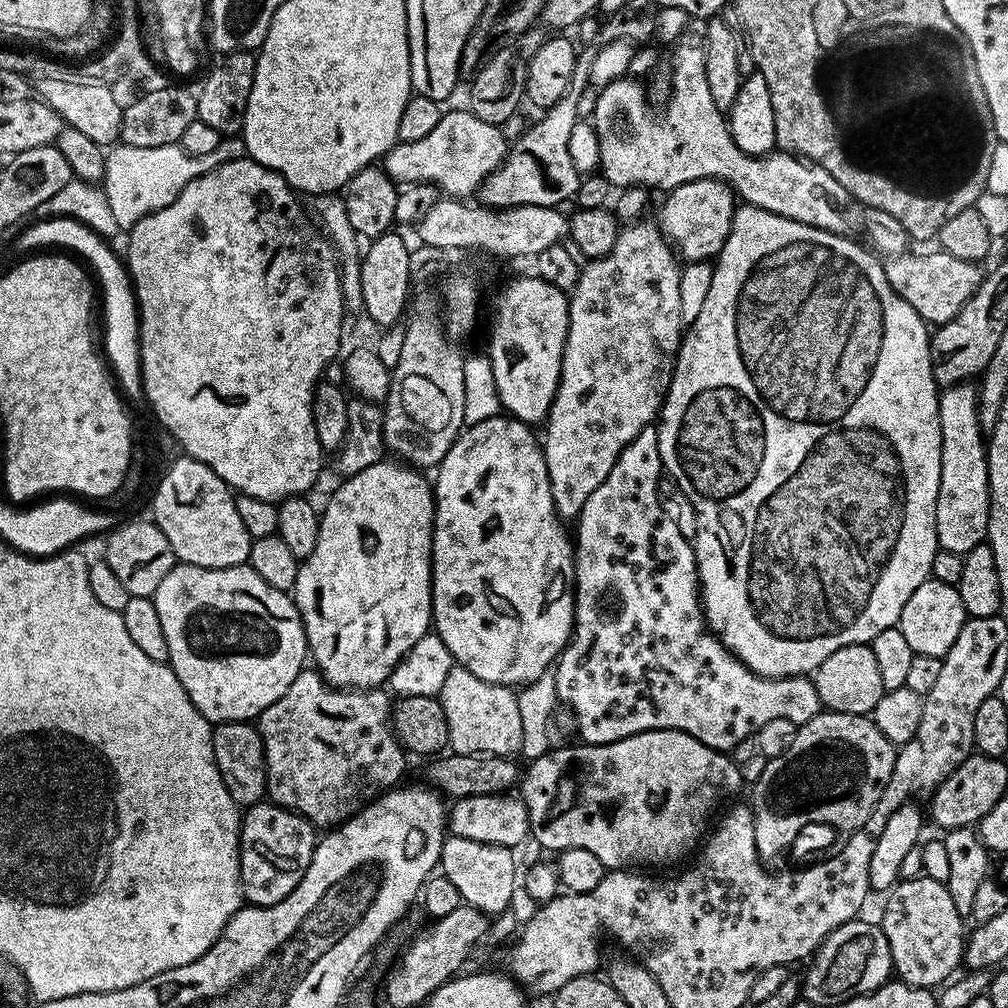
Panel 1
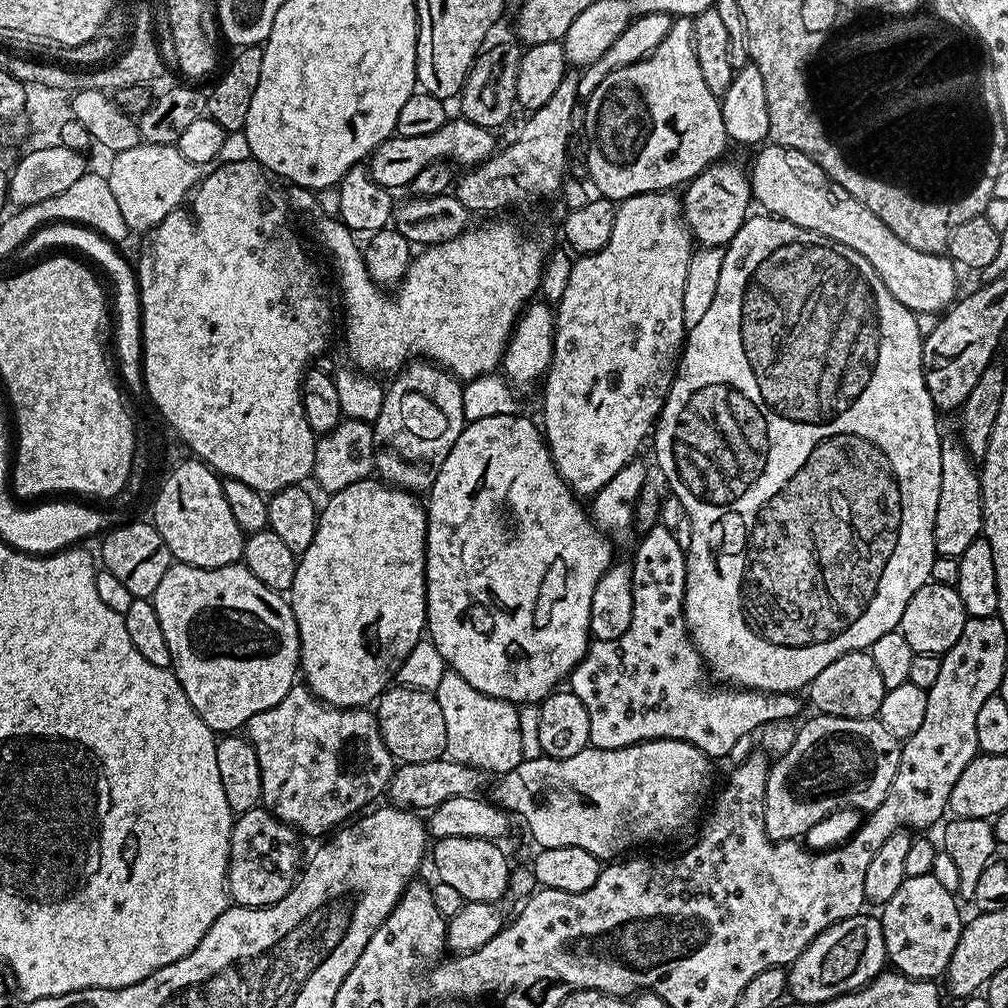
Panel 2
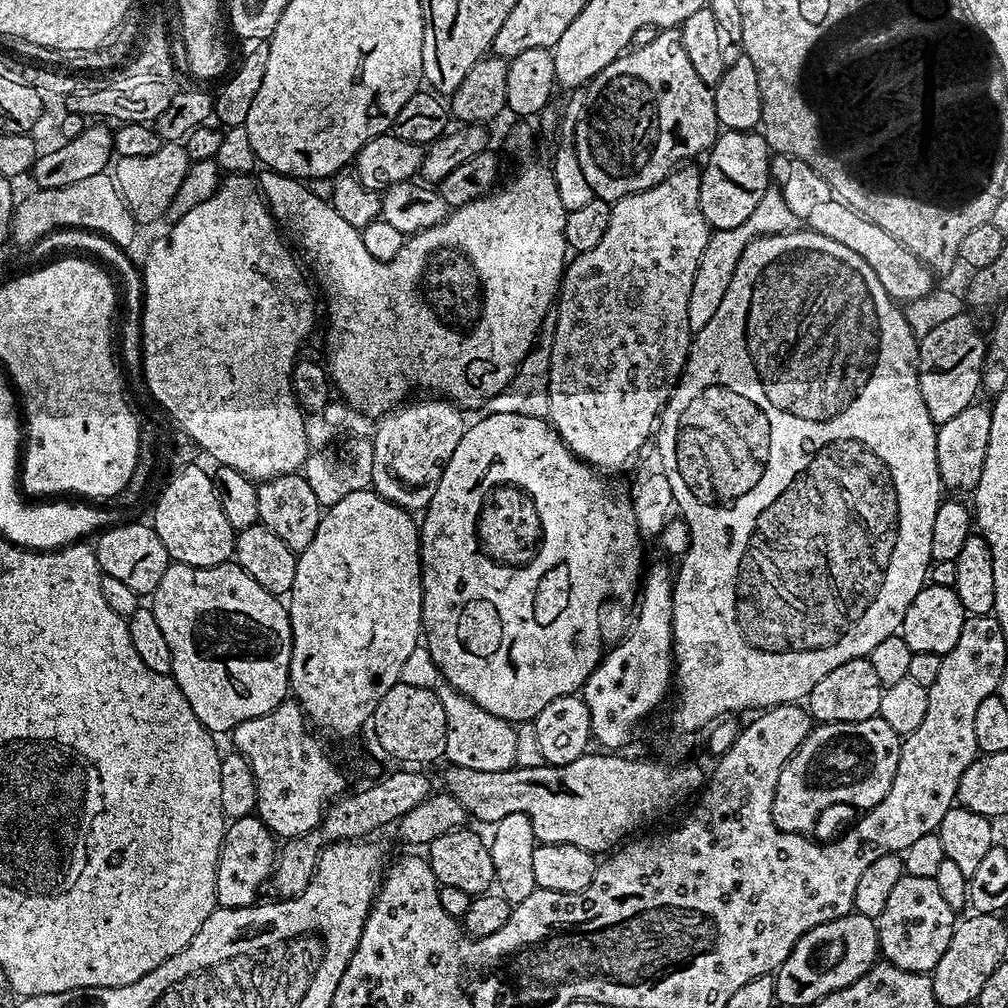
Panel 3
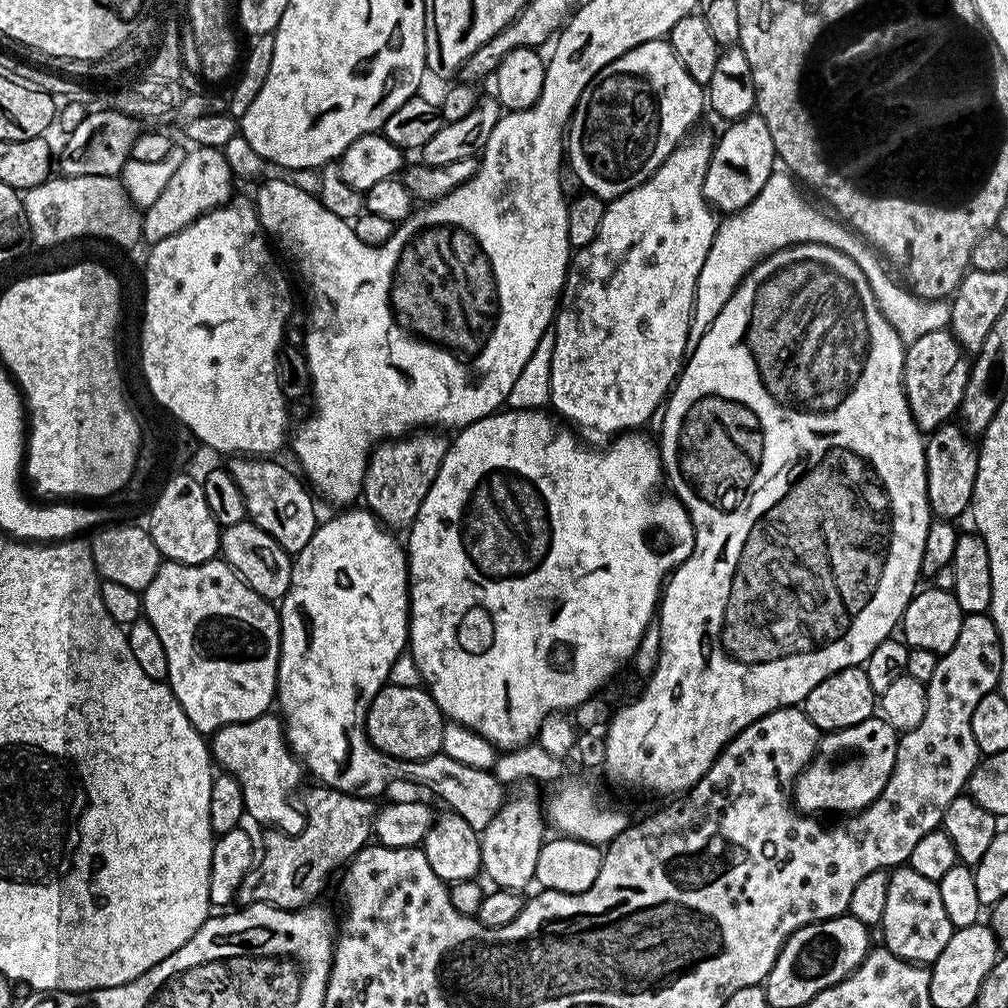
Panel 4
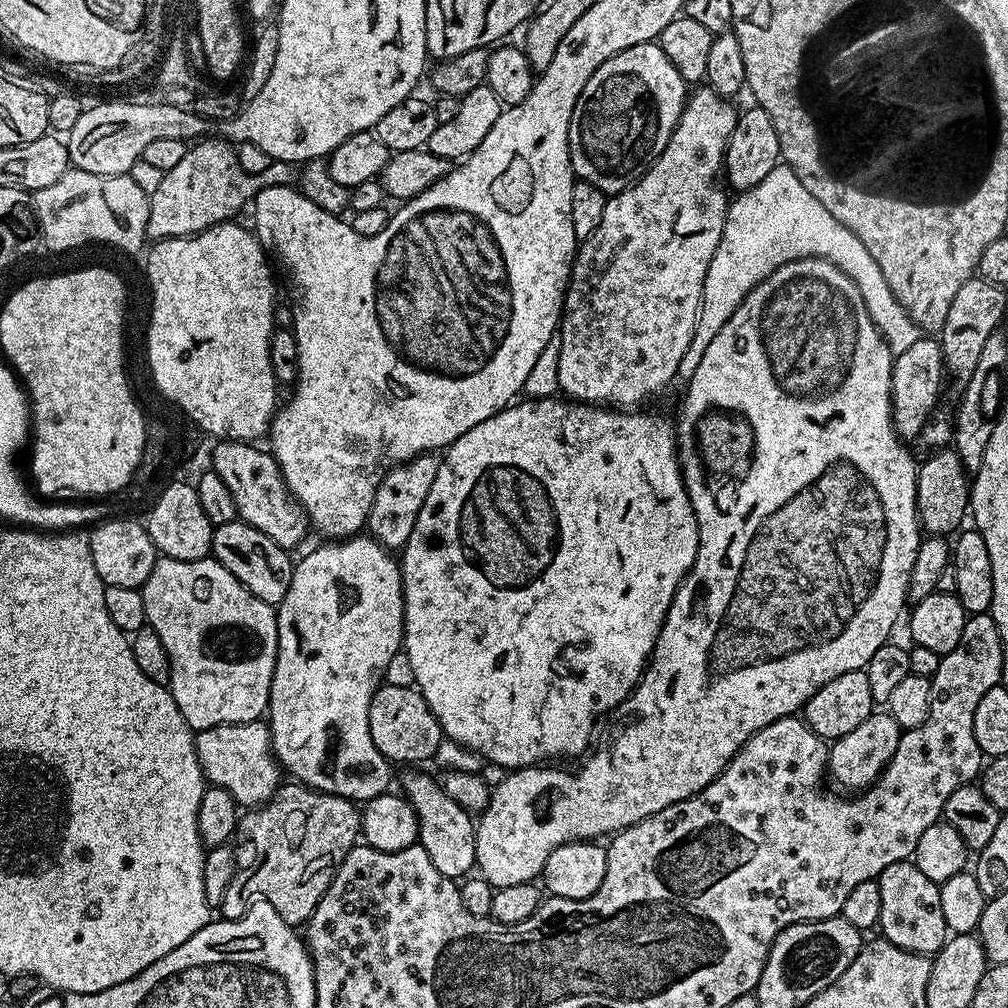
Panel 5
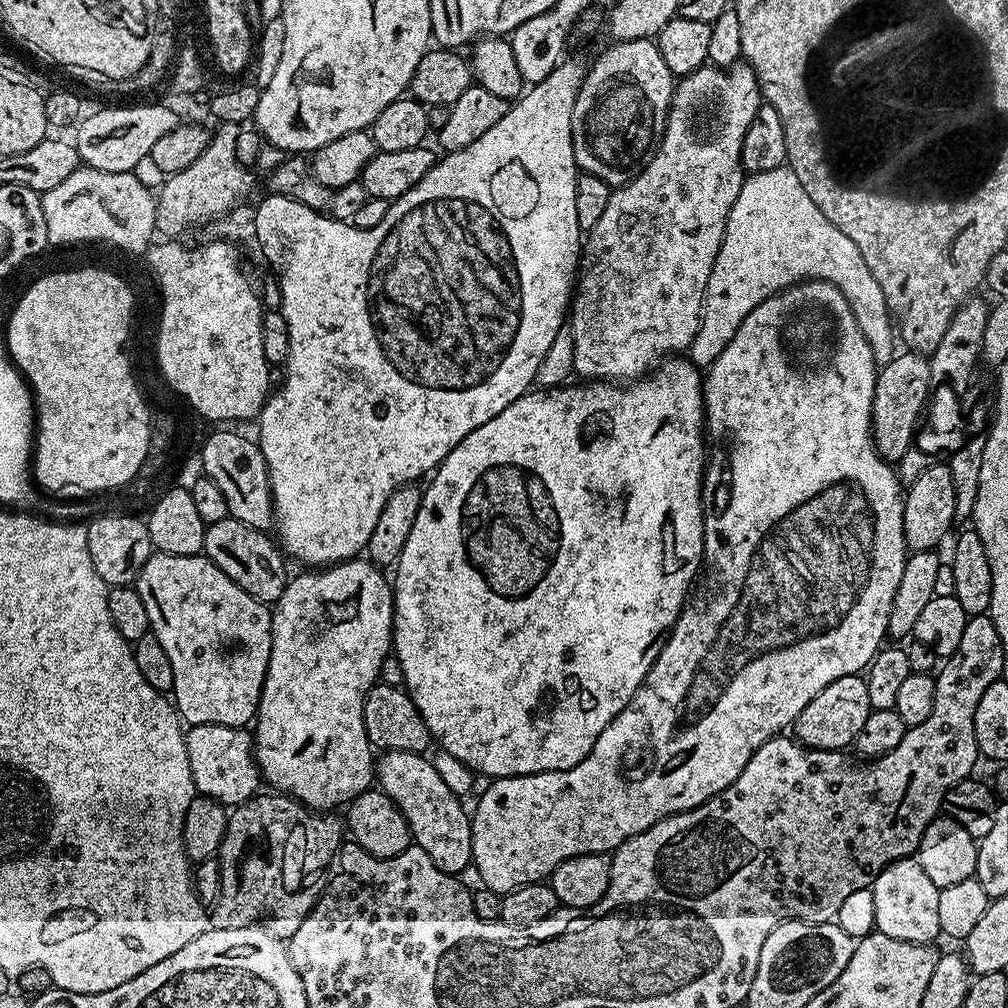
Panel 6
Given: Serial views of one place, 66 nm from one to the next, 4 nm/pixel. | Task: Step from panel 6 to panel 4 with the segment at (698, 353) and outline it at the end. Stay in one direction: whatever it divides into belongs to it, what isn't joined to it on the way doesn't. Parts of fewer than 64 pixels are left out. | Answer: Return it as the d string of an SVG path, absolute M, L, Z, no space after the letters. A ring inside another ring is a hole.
M773 170L770 174L770 178L766 182L766 186L762 186L762 190L758 193L758 198L754 198L754 202L750 202L742 210L725 215L723 219L717 223L714 242L710 246L710 254L706 254L706 263L702 266L702 274L698 274L698 286L696 287L696 297L694 298L694 306L696 308L692 312L690 334L688 335L689 349L694 349L698 346L702 334L706 334L706 330L710 330L714 318L718 318L718 314L722 314L722 306L726 306L726 302L730 302L734 290L744 281L746 274L751 268L753 268L758 261L764 259L764 257L774 254L783 248L789 248L791 244L825 244L834 250L838 250L842 254L846 254L854 262L858 262L862 274L866 274L866 278L870 282L870 290L874 290L874 298L878 302L882 314L886 320L898 330L899 337L902 338L906 346L913 344L922 338L923 335L932 333L936 329L949 327L951 306L947 299L922 300L914 292L905 287L903 283L900 283L901 285L895 284L895 282L892 281L891 274L884 269L883 264L880 262L881 257L845 223L842 223L836 218L831 220L826 213L819 212L819 210L800 193L799 187L801 188L801 185L797 183L791 172L787 170Z

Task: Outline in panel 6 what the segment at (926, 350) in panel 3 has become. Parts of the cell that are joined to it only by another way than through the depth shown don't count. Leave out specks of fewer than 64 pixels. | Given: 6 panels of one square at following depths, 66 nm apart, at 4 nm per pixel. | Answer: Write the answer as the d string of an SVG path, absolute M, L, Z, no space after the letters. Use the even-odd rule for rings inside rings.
M904 350L877 371L872 403L872 443L876 445L882 460L898 462L902 454L906 454L906 450L913 447L918 421L929 402L928 365L929 361L921 353Z

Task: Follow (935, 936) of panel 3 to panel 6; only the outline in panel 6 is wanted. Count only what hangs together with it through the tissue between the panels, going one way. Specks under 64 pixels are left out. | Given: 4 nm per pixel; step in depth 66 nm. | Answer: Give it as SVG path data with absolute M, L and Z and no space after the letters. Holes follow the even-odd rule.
M905 858L887 864L872 880L871 889L874 894L875 931L886 934L886 938L898 938L902 942L915 944L932 944L935 936L941 935L938 926L940 889L930 882L919 859Z

